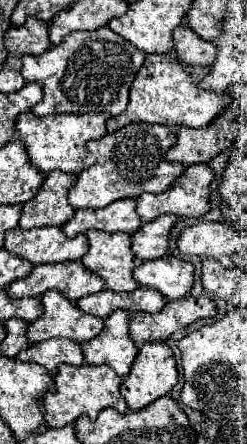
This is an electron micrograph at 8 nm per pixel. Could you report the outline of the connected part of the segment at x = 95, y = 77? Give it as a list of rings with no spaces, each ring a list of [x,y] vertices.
[[[101,26],[93,32],[73,32],[59,46],[51,46],[39,56],[23,58],[23,78],[27,82],[43,84],[43,100],[33,106],[35,116],[49,114],[87,114],[107,112],[117,116],[125,110],[129,100],[129,86],[143,64],[145,54],[117,36],[109,26]]]

